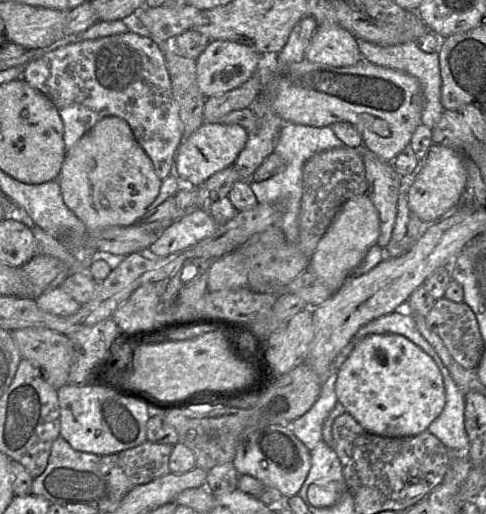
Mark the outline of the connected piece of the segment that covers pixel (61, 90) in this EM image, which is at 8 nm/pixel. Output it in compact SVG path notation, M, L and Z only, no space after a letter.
M129 31L67 44L29 61L24 67L22 78L46 95L56 106L64 124L63 138L66 152L102 118L116 116L129 124L137 142L150 157L160 180L164 180L172 173L175 153L184 141L184 132L178 105L173 97L164 52L161 45L152 38Z

